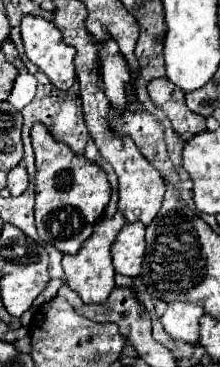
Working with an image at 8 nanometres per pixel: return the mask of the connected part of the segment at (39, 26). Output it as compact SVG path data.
M24 16L22 40L28 60L36 64L56 88L70 90L76 80L74 48L64 44L60 30L42 16Z

